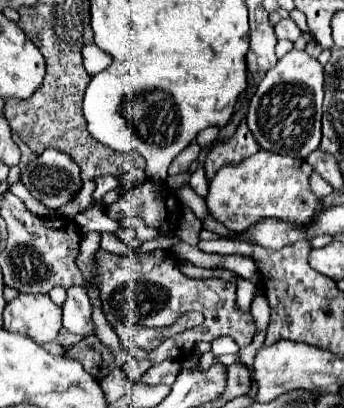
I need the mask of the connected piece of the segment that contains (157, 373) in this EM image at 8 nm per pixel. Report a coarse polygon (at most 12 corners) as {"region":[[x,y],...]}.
{"region":[[174,359],[152,365],[142,381],[148,385],[172,385],[180,373]]}

